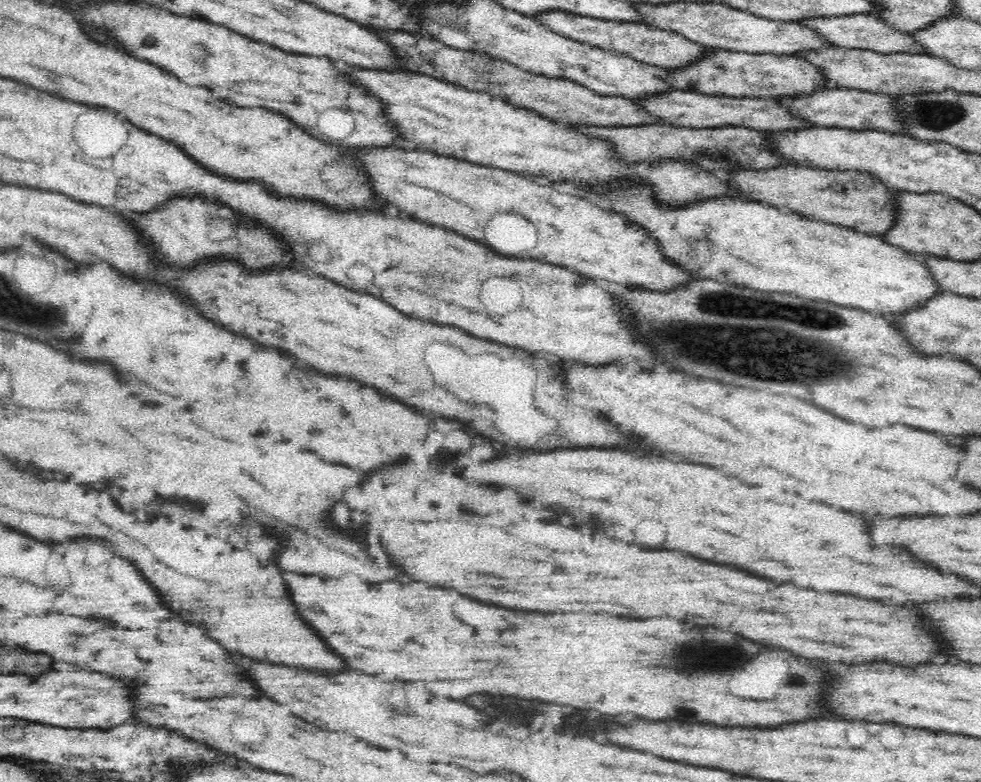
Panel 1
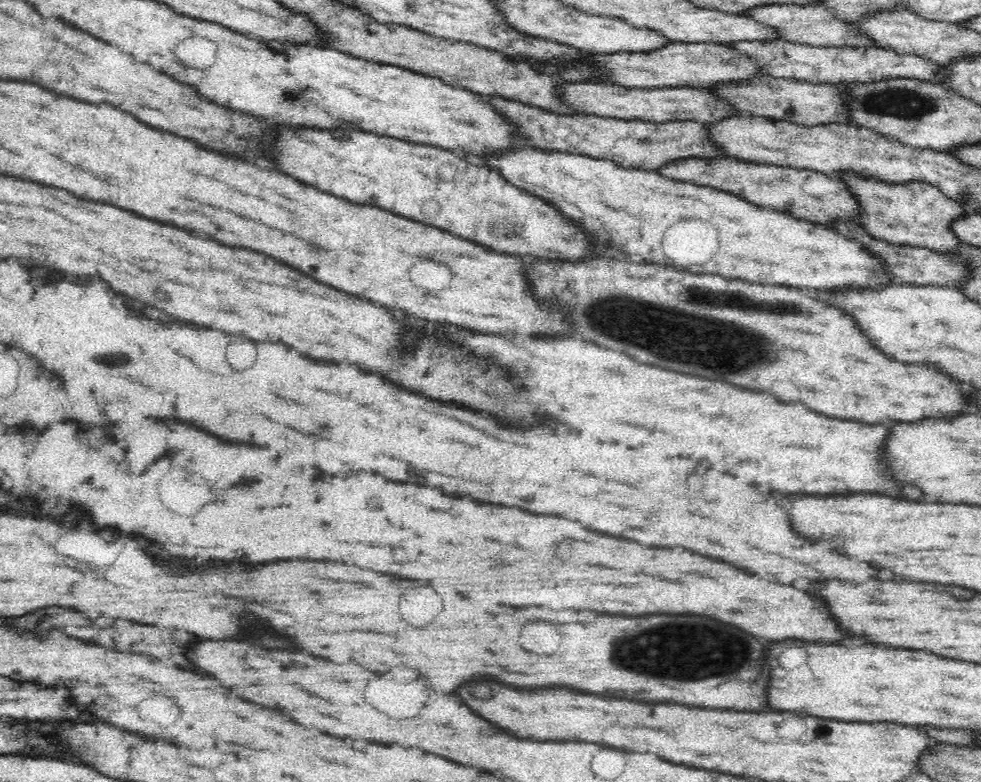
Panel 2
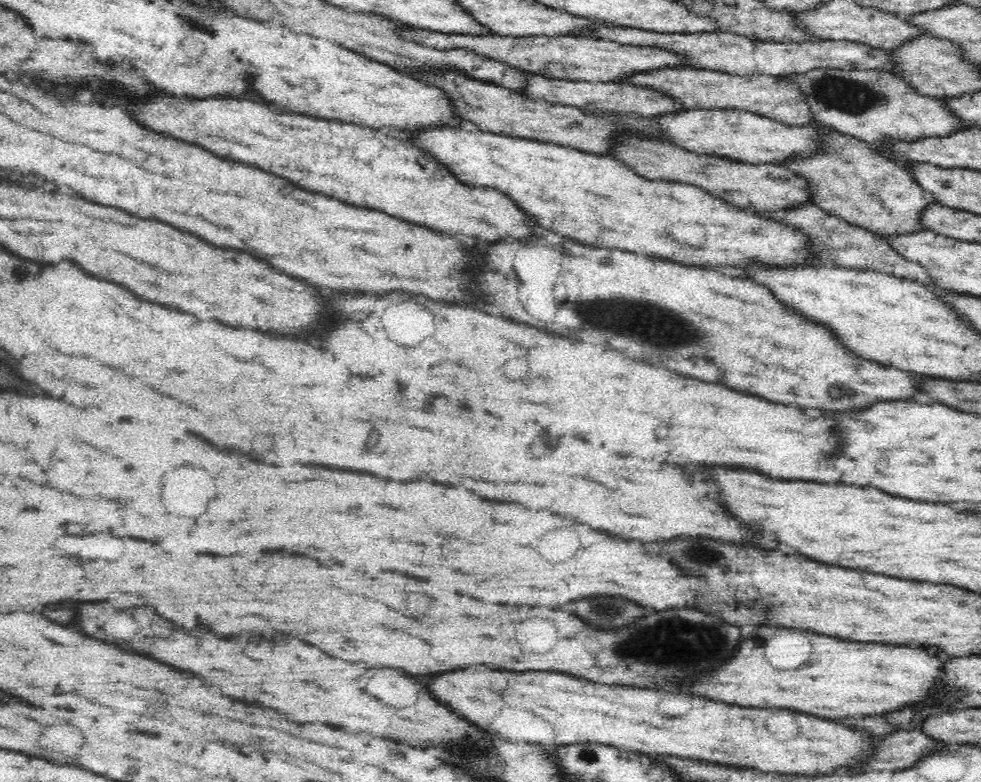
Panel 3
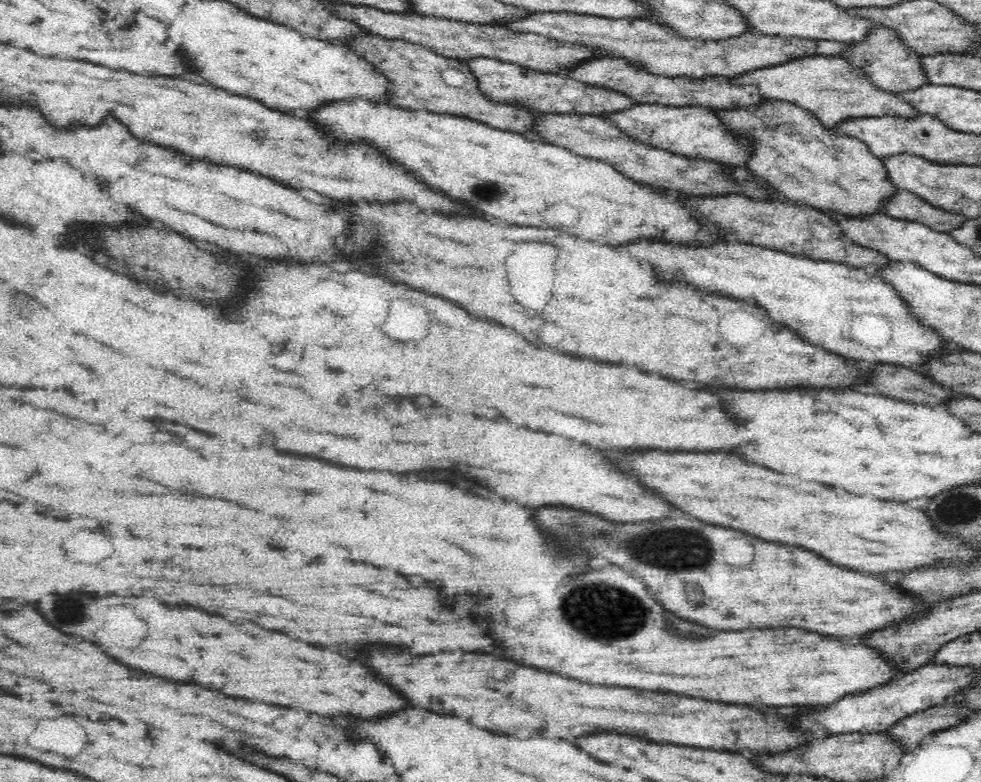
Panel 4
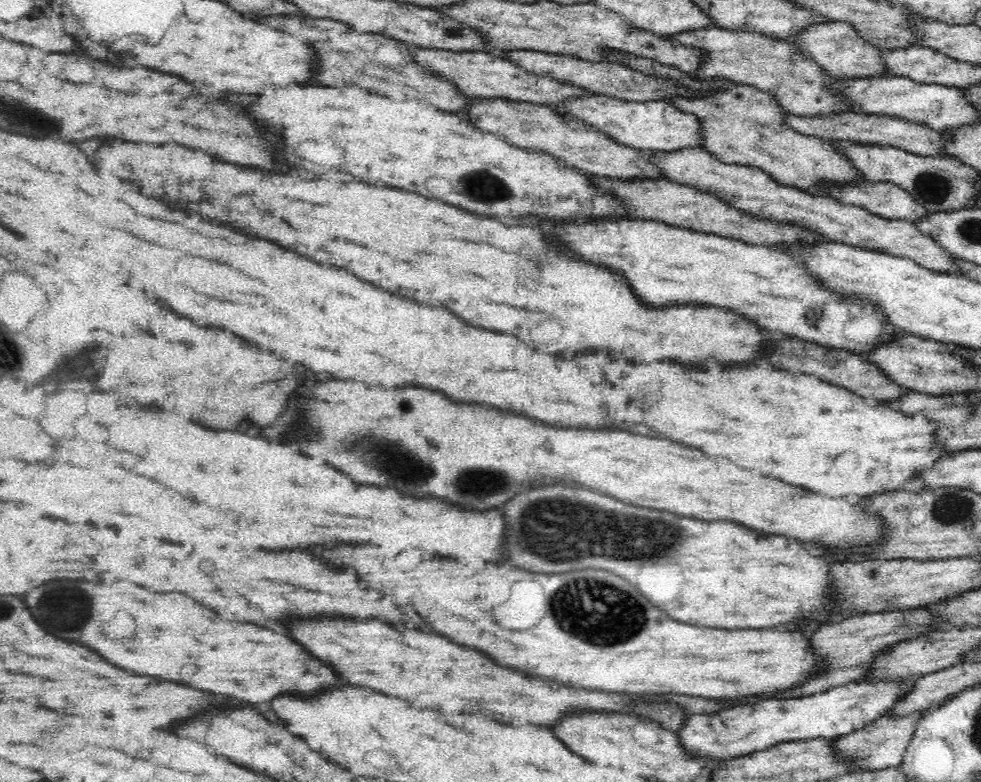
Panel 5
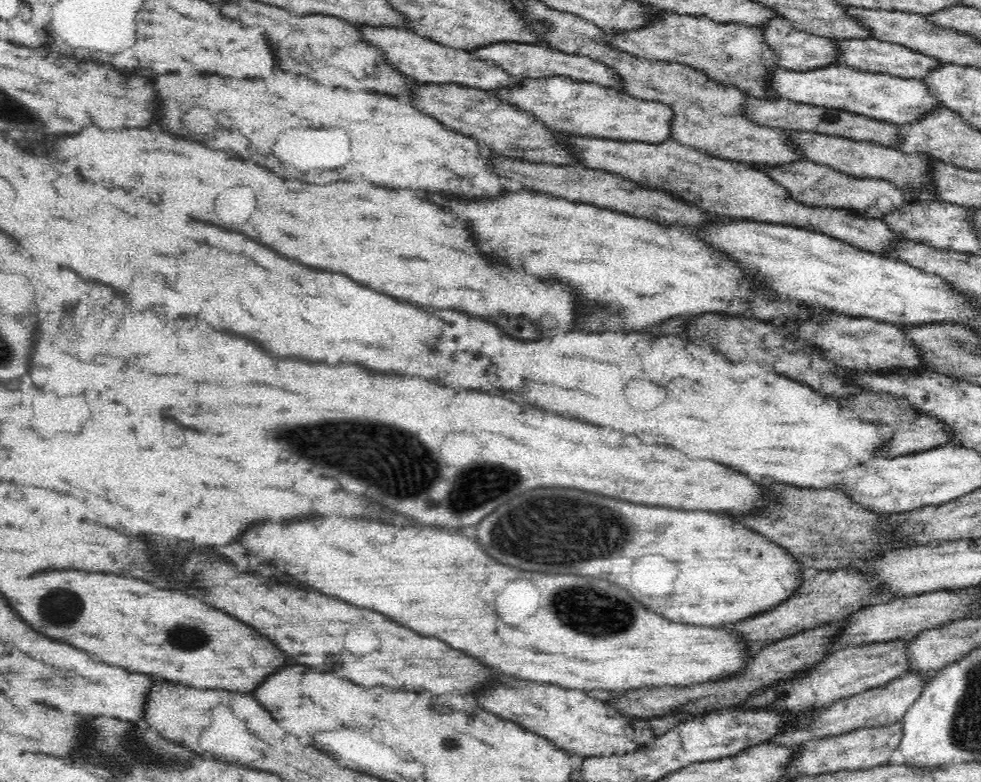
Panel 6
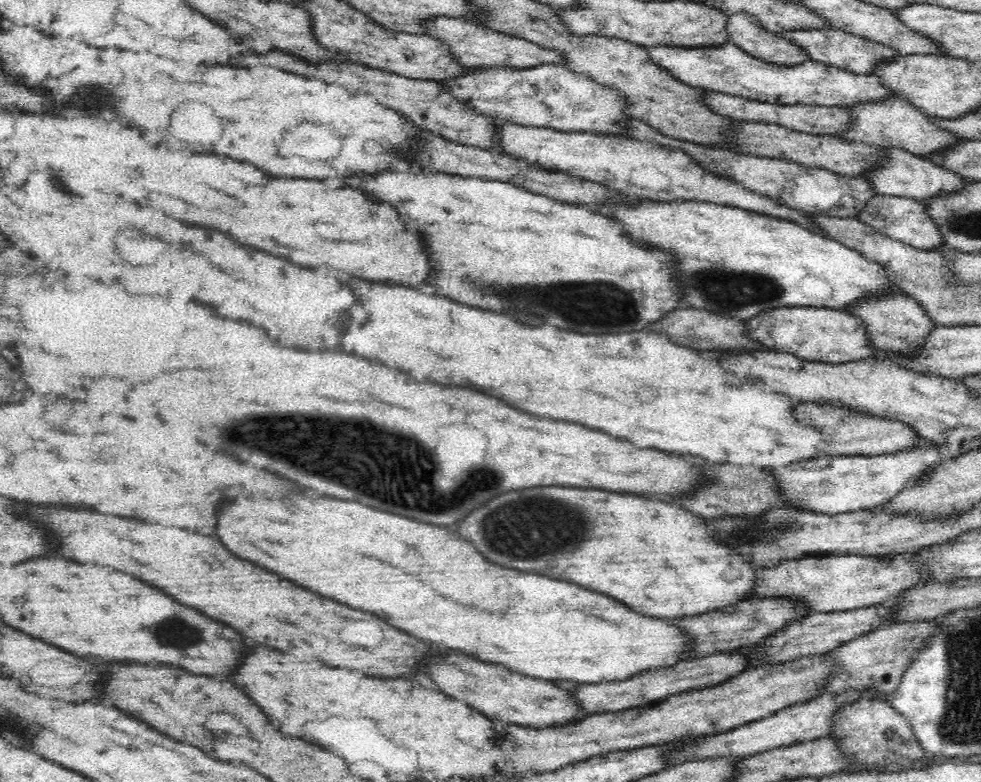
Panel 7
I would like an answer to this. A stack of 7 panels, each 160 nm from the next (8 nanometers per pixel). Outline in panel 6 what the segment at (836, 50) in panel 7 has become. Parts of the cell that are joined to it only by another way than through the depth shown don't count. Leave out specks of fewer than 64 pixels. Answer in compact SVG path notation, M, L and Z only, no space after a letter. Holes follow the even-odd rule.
M876 38L866 40L841 40L840 41L840 63L852 67L854 70L869 73L884 73L900 78L913 78L919 81L928 78L934 70L942 68L945 62L932 55L924 54L922 51L910 50L907 46L897 45L893 42L884 42Z

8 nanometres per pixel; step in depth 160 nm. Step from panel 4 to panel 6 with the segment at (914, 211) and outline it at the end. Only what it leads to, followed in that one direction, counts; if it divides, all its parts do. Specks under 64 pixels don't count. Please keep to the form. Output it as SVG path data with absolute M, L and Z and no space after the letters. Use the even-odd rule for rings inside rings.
M800 160L794 164L784 164L784 166L760 166L750 163L750 167L756 167L766 171L770 177L776 179L776 182L786 187L794 199L800 203L812 206L842 207L854 211L857 215L864 218L882 219L896 210L900 210L908 201L904 191L898 188L894 183L882 179L863 179L844 174L832 167L814 162L812 160Z

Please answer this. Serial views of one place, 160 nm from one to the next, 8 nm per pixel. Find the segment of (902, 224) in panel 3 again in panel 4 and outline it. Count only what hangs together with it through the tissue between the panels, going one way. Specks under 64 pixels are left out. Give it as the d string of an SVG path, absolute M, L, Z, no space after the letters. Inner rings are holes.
M768 99L768 102L766 102L766 104L762 104L760 108L750 108L750 110L742 110L741 108L736 108L736 110L714 109L714 111L718 111L718 115L722 117L722 122L726 123L730 129L734 129L734 131L736 131L736 135L738 133L744 133L744 135L750 135L750 137L754 139L754 145L756 145L756 148L754 148L754 156L748 160L748 166L746 166L746 168L750 170L750 172L756 174L756 176L758 176L760 179L770 182L772 186L778 189L778 192L782 194L783 198L788 198L791 202L799 203L806 207L820 209L821 211L825 212L827 211L835 212L835 214L843 214L843 216L847 216L848 218L864 218L864 216L885 214L886 205L884 204L886 204L888 200L892 200L892 198L894 198L894 196L900 192L898 185L896 185L896 183L890 179L890 171L886 169L884 159L881 159L879 156L872 153L872 151L870 151L870 147L868 147L868 143L846 133L836 133L834 129L829 129L827 126L824 126L824 123L822 123L822 121L820 121L820 119L818 119L814 113L809 113L808 110L802 110L790 102L777 99Z

